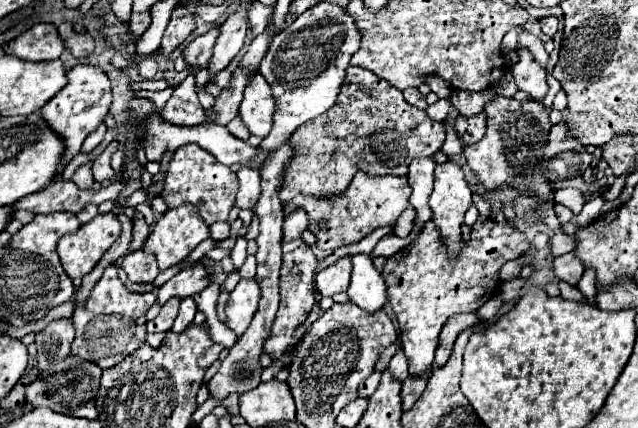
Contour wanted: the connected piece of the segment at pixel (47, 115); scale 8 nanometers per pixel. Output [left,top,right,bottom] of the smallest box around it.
[40,65,112,175]

